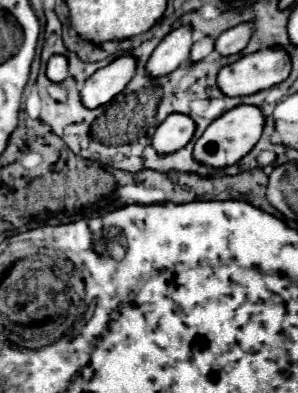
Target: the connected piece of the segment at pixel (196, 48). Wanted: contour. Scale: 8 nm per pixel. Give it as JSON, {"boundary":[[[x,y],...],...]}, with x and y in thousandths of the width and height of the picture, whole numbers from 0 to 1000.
{"boundary":[[[671,94],[638,125],[638,145],[631,145],[624,165],[644,165],[644,160],[691,150],[698,140],[711,140],[711,130],[718,130],[718,99],[711,94]]]}

